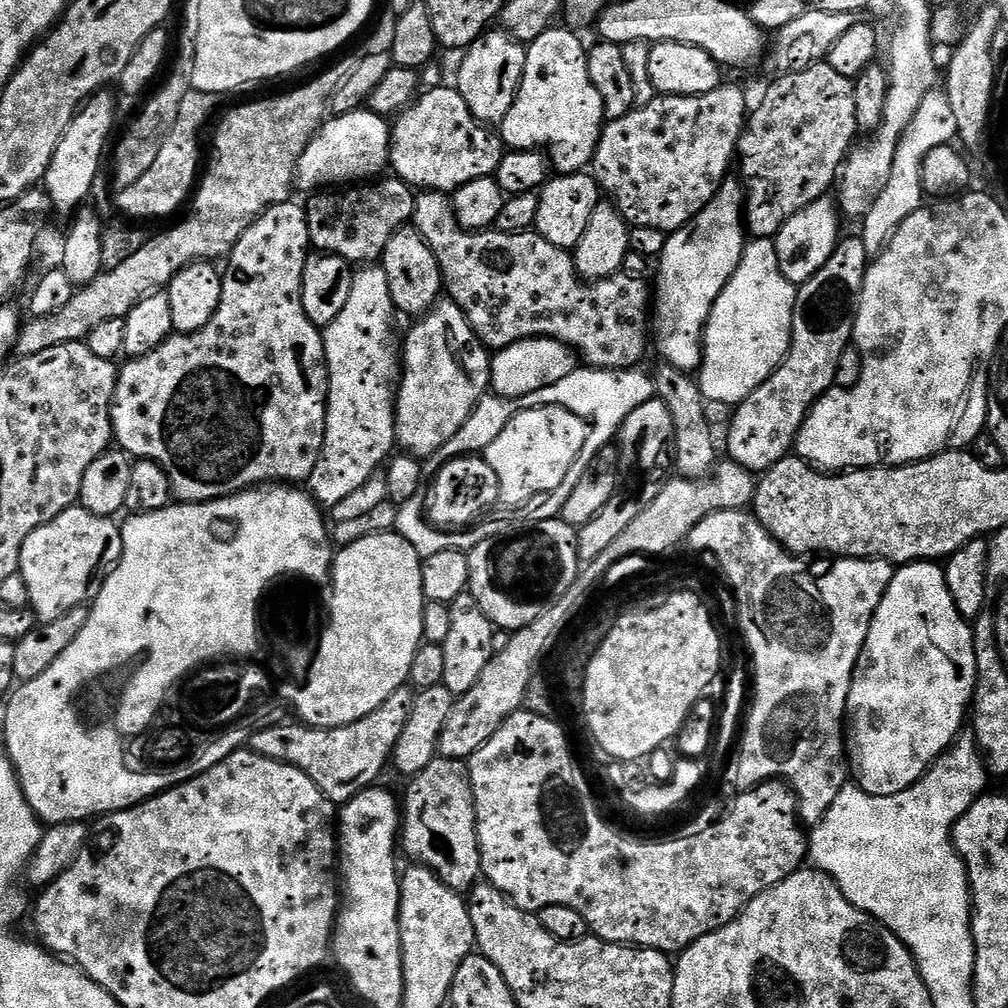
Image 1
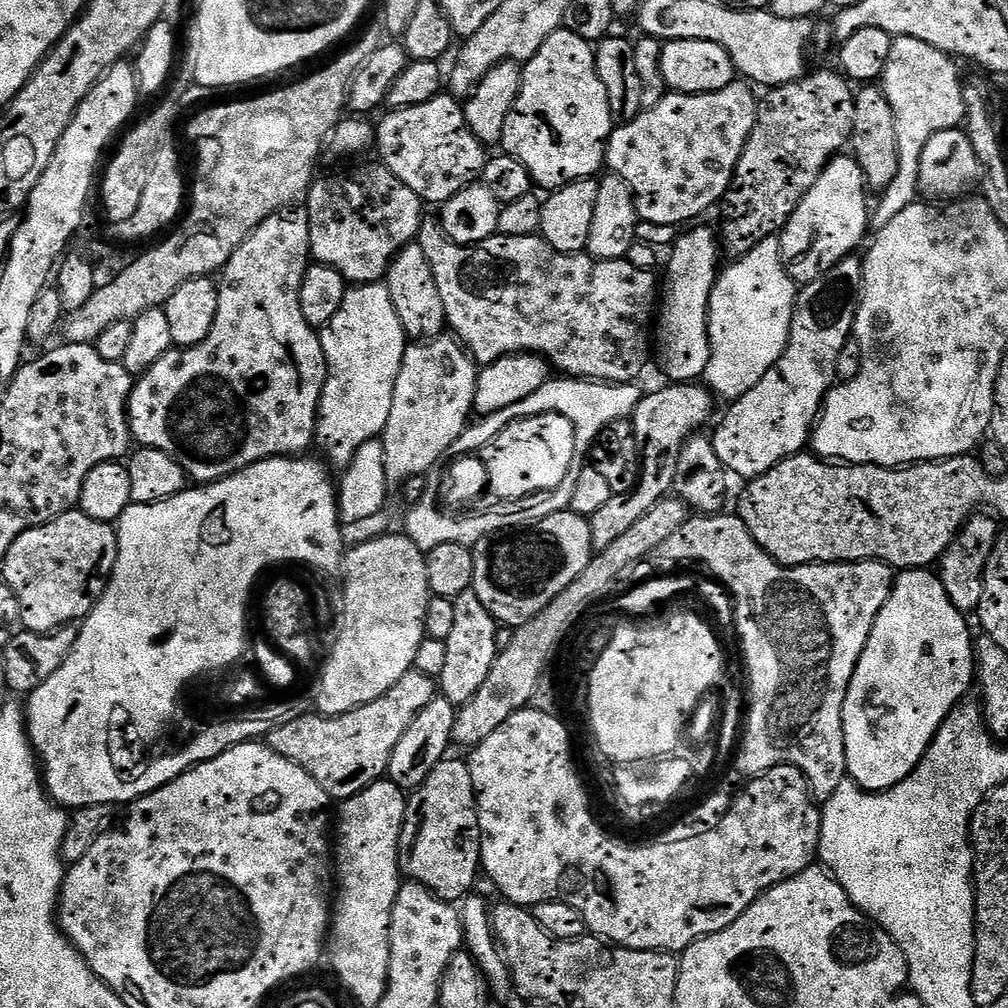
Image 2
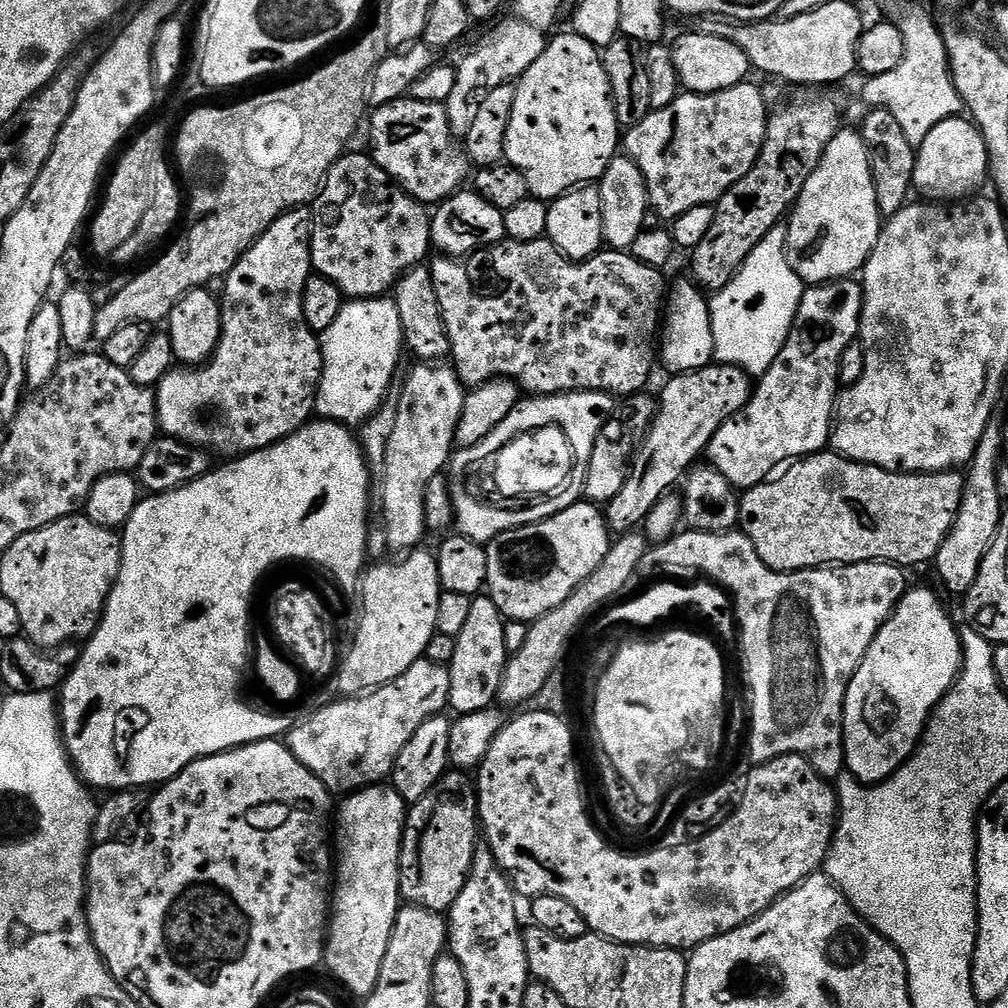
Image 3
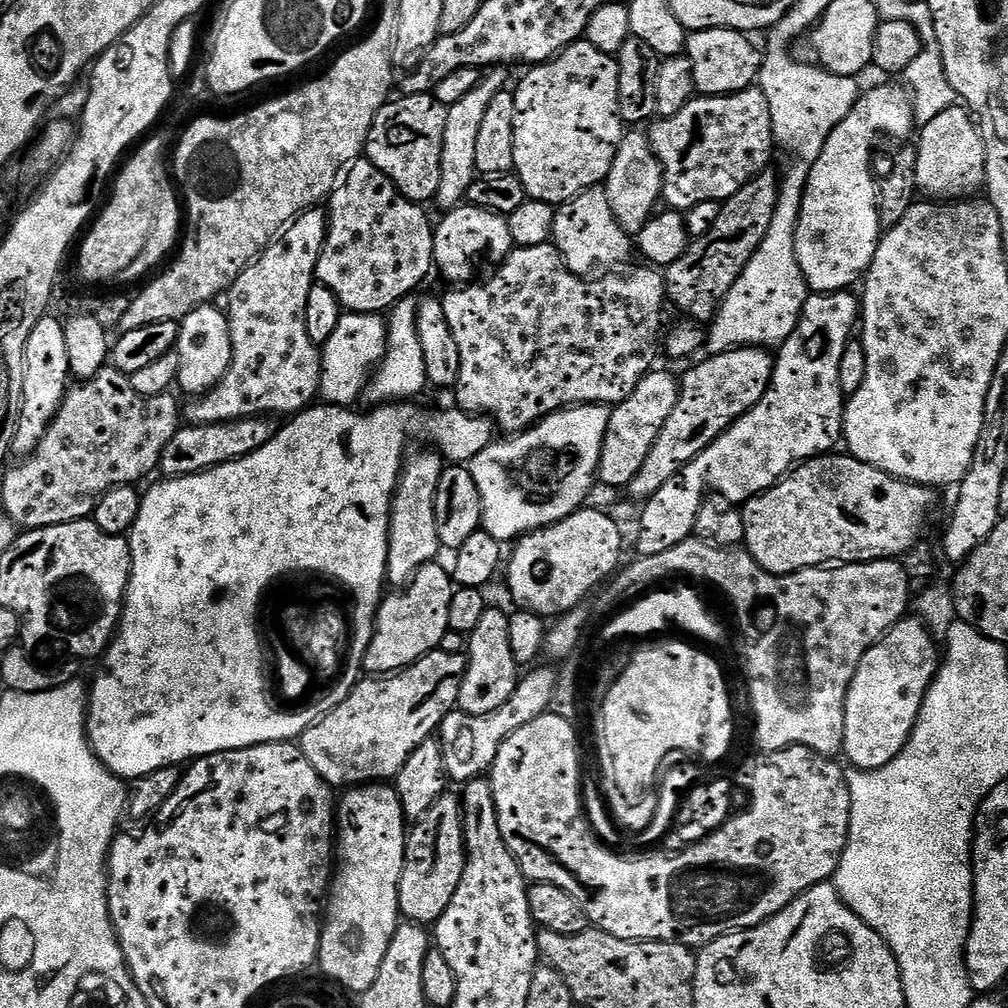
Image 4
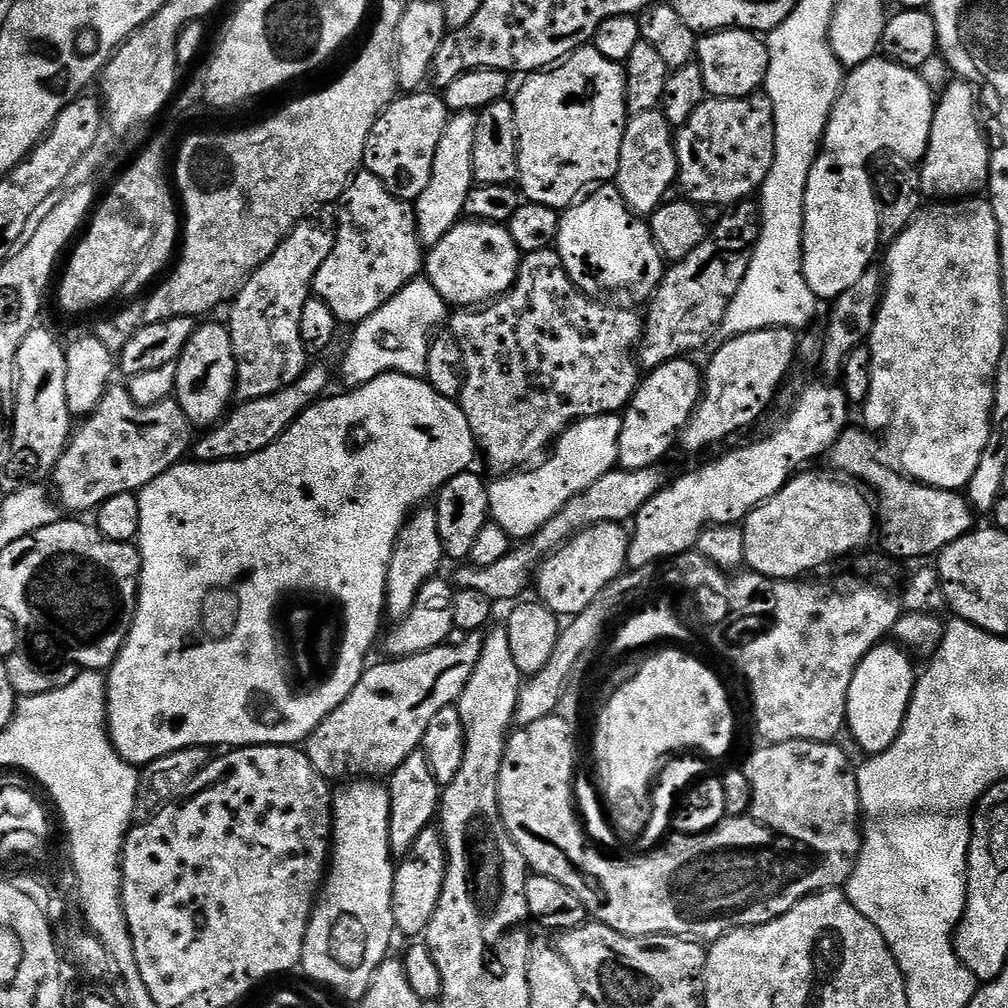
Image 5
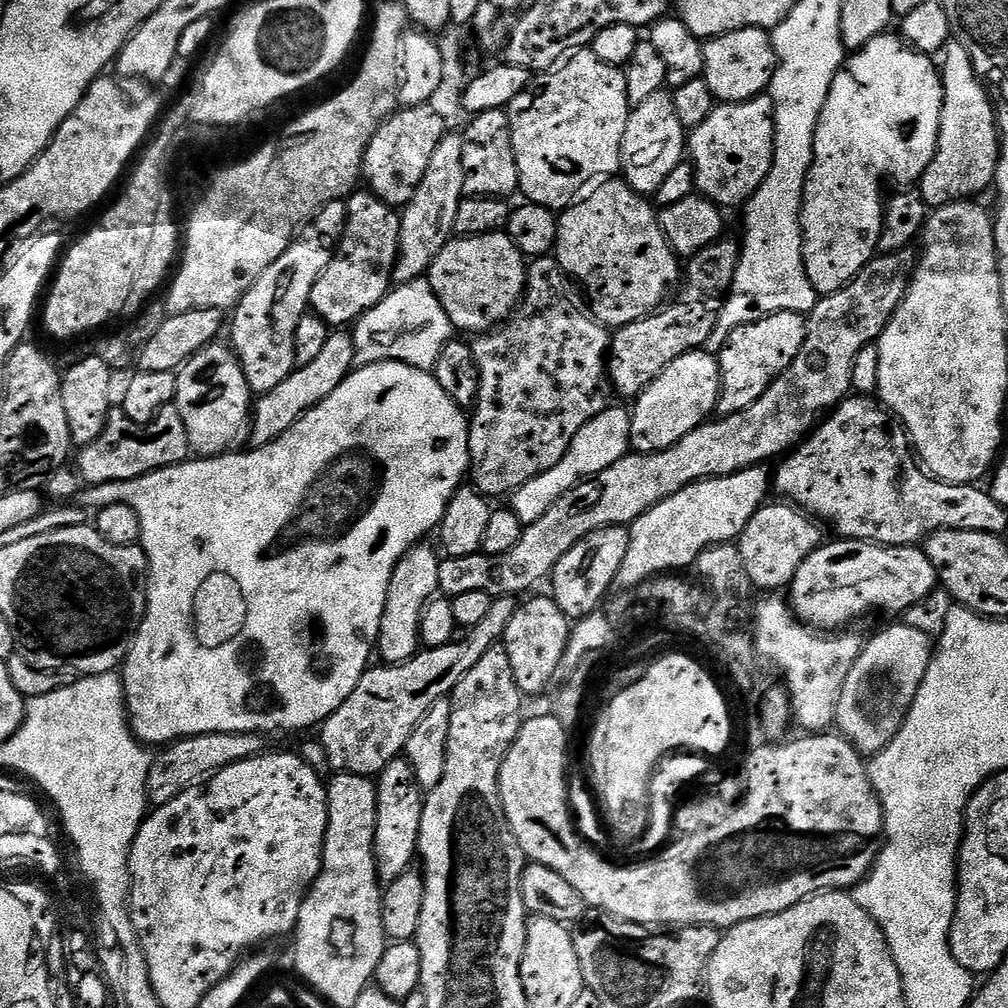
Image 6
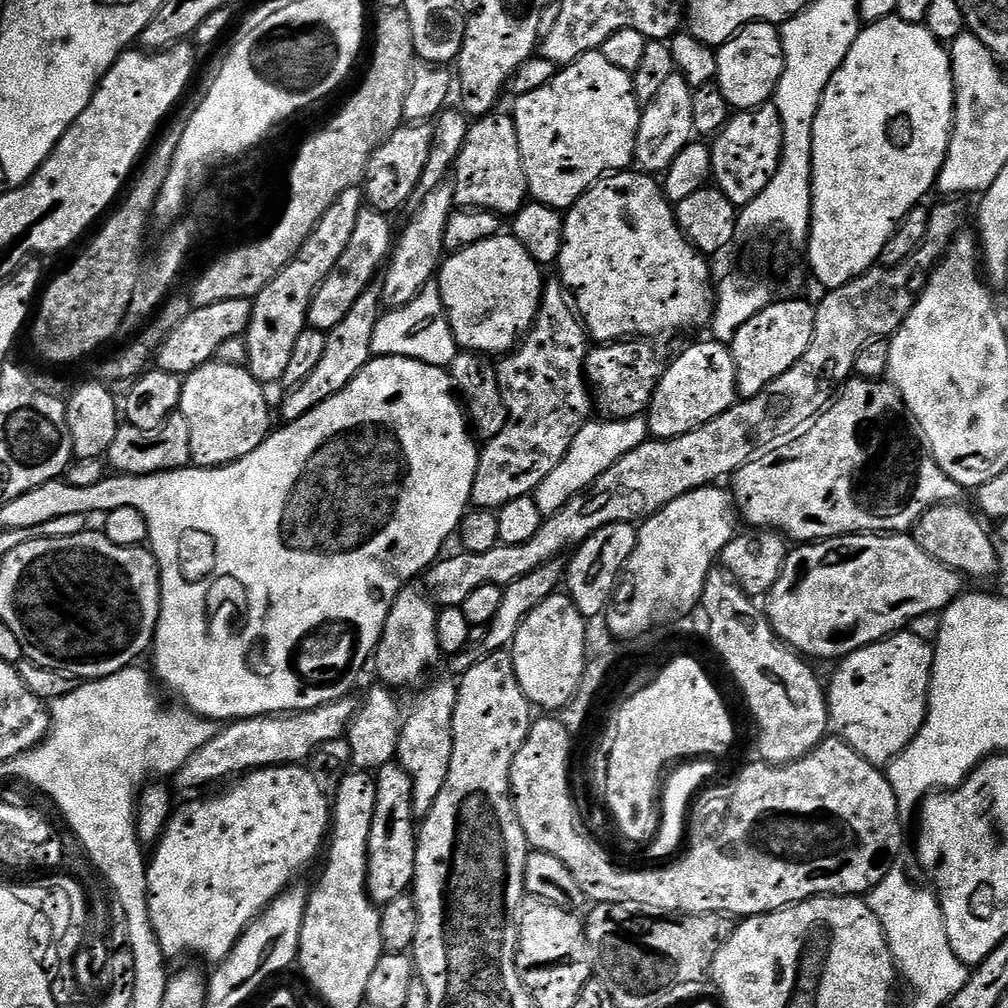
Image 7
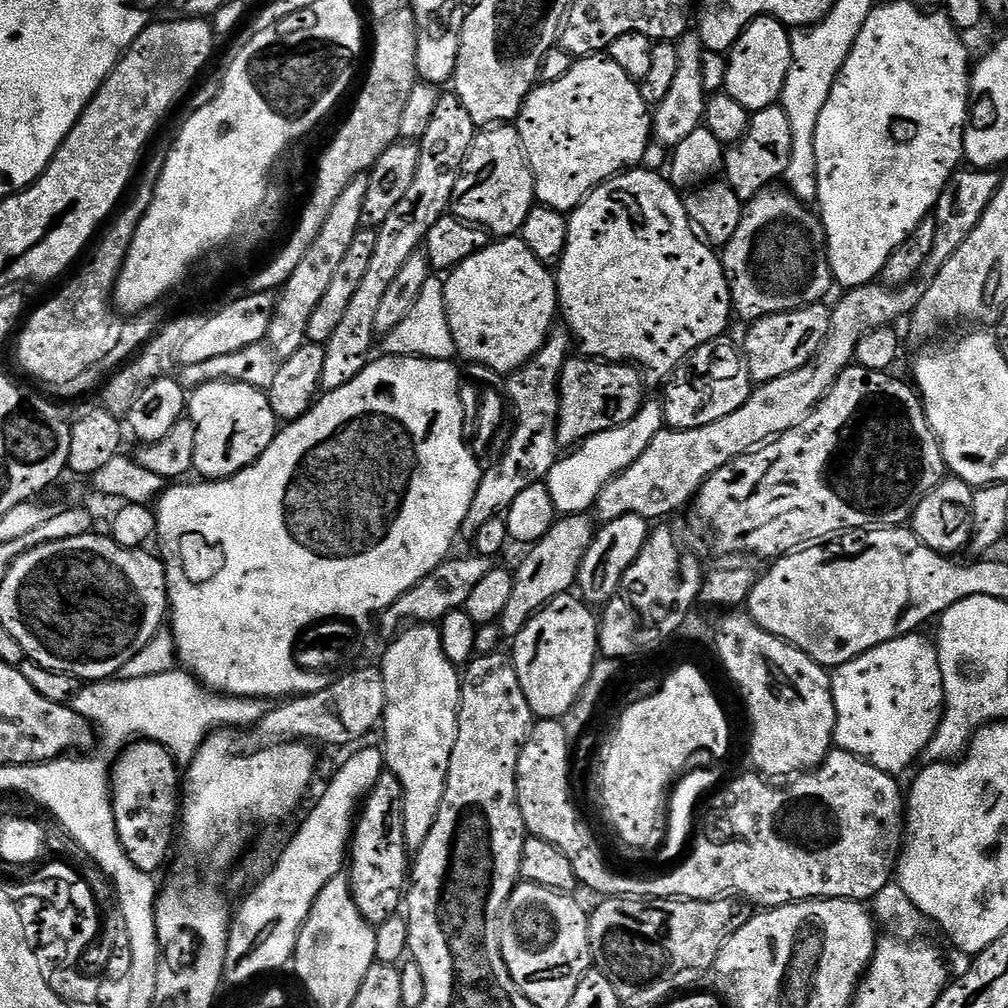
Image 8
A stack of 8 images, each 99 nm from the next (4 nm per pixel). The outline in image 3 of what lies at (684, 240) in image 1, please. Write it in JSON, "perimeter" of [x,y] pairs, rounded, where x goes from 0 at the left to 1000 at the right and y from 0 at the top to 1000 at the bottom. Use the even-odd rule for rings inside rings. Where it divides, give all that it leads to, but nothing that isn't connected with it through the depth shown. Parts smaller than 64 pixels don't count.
{"perimeter":[[[686,277],[675,278],[661,290],[661,301],[657,306],[657,328],[653,333],[654,360],[659,360],[663,371],[691,369],[707,360],[709,351],[703,299]]]}

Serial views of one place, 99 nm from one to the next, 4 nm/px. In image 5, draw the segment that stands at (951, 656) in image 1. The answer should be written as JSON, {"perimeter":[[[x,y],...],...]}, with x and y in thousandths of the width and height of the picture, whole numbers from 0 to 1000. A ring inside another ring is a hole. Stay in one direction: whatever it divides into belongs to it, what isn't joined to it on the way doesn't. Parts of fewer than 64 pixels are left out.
{"perimeter":[[[881,638],[868,639],[857,650],[851,665],[847,665],[839,696],[840,725],[845,725],[850,740],[861,750],[869,750],[882,742],[887,732],[891,732],[911,674],[911,663],[905,660],[906,652],[892,638]]]}

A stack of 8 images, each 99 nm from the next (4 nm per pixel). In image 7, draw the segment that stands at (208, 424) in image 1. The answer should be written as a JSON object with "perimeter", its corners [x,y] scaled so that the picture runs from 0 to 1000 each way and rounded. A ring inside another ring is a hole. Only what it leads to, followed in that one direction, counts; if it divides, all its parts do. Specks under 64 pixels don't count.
{"perimeter":[[[357,187],[343,188],[319,212],[315,224],[304,236],[304,240],[296,248],[296,252],[284,265],[259,288],[250,298],[250,314],[244,330],[246,354],[244,364],[250,374],[263,383],[277,382],[284,371],[284,363],[296,339],[296,331],[300,331],[306,319],[306,305],[319,280],[335,264],[335,256],[347,241],[351,224],[355,221],[355,212],[363,205],[363,195]]]}

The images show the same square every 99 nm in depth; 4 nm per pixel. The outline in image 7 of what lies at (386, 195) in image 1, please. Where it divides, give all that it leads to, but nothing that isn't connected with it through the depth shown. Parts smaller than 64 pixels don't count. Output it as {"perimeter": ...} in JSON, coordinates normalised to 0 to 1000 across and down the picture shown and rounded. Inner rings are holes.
{"perimeter":[[[368,204],[358,208],[347,241],[343,243],[339,256],[335,256],[335,264],[327,268],[323,280],[315,284],[308,300],[305,324],[325,330],[328,325],[335,323],[335,319],[343,315],[347,304],[351,304],[351,300],[355,300],[355,296],[359,296],[362,288],[378,273],[391,249],[391,230],[389,234],[389,222],[385,218],[388,217],[382,211],[375,210]]]}

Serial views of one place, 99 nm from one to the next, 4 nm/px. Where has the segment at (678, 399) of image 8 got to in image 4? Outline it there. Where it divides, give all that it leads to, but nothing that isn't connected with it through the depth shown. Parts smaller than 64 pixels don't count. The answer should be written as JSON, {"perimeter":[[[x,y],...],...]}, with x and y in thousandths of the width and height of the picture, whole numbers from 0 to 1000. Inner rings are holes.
{"perimeter":[[[648,367],[633,379],[629,391],[606,406],[595,447],[594,479],[603,484],[622,485],[629,470],[637,466],[637,458],[641,458],[641,450],[645,450],[645,442],[649,442],[649,435],[653,435],[657,423],[661,423],[661,415],[665,415],[669,403],[673,403],[674,390],[675,378],[670,372]]]}

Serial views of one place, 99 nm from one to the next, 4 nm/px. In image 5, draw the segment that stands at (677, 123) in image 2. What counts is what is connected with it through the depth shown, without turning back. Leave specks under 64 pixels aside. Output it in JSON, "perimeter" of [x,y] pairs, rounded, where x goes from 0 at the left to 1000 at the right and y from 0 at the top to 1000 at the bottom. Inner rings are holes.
{"perimeter":[[[757,91],[736,97],[703,97],[670,136],[671,173],[678,197],[691,204],[725,204],[749,195],[768,165],[768,105]]]}

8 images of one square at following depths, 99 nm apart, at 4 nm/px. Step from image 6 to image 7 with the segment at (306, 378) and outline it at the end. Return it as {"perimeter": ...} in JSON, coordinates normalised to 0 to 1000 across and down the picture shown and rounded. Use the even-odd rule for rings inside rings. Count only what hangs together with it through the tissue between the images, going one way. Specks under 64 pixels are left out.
{"perimeter":[[[370,280],[368,284],[347,304],[343,311],[343,315],[335,319],[325,328],[323,335],[323,348],[319,351],[319,359],[315,359],[315,364],[309,369],[308,375],[304,375],[293,387],[285,390],[282,402],[278,405],[279,418],[285,419],[300,415],[312,403],[323,399],[331,391],[335,391],[353,374],[356,369],[363,364],[365,358],[370,356],[369,336],[371,335],[371,323],[375,323],[379,313],[379,303],[377,300],[376,281]]]}

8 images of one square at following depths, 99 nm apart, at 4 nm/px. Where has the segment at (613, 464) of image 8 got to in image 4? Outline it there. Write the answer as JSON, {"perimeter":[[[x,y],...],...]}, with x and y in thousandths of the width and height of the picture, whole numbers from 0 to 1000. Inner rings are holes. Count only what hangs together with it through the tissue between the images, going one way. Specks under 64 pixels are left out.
{"perimeter":[[[572,401],[566,405],[560,405],[557,409],[548,409],[540,417],[535,417],[529,425],[520,429],[505,432],[503,435],[493,436],[485,440],[482,446],[478,446],[466,457],[466,467],[470,478],[474,482],[474,490],[478,494],[480,503],[479,519],[482,527],[492,536],[497,538],[511,538],[523,528],[533,528],[544,520],[553,520],[560,516],[567,508],[575,507],[583,487],[587,484],[587,476],[592,475],[595,462],[595,447],[601,431],[601,423],[605,419],[605,408],[597,401]],[[545,443],[554,453],[550,460],[552,473],[548,476],[548,484],[544,484],[544,471],[546,464],[531,459],[521,470],[509,471],[504,463],[512,462],[522,457],[526,452],[531,453],[538,444]]]}

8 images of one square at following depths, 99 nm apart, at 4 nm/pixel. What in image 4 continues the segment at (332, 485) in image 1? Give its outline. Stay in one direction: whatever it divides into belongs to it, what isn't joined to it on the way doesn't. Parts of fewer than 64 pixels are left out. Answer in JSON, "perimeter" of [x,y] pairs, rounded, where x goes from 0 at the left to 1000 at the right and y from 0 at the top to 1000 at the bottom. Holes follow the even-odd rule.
{"perimeter":[[[341,310],[331,331],[317,351],[316,396],[323,401],[349,403],[356,398],[381,353],[385,322],[380,313],[371,310]]]}

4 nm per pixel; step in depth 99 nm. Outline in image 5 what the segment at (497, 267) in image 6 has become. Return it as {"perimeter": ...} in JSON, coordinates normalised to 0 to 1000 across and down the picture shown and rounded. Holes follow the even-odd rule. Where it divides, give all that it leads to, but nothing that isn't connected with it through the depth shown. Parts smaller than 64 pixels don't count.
{"perimeter":[[[457,220],[424,251],[423,276],[438,292],[441,302],[452,308],[468,308],[508,287],[517,257],[517,248],[501,223]]]}

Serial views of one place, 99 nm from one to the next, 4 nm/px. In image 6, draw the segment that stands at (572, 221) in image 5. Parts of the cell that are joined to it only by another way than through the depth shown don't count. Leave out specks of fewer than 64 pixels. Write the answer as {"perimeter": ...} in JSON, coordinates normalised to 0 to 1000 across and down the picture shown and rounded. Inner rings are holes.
{"perimeter":[[[603,177],[592,182],[582,193],[559,207],[554,217],[556,227],[550,253],[556,259],[556,265],[568,279],[576,278],[579,281],[579,286],[587,297],[586,313],[600,325],[610,327],[650,310],[676,281],[676,259],[655,226],[655,216],[648,199],[630,190],[618,178]]]}

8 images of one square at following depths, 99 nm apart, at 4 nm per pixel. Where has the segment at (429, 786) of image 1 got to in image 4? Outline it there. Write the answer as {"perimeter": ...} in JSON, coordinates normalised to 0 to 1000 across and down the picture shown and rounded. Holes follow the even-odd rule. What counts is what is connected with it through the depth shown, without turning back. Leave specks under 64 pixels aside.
{"perimeter":[[[442,784],[419,808],[417,813],[408,818],[401,834],[401,854],[399,855],[399,867],[397,868],[397,878],[395,879],[395,899],[397,908],[402,914],[422,919],[432,919],[442,907],[442,899],[446,899],[446,894],[450,892],[450,883],[454,883],[454,875],[458,875],[458,863],[462,861],[464,848],[460,843],[460,807],[458,805],[458,794],[452,790],[448,784]]]}

